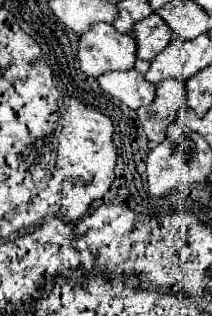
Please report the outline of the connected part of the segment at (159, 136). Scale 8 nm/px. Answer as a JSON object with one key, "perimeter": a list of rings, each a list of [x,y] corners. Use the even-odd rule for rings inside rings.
{"perimeter":[[[175,79],[161,81],[157,85],[153,103],[137,109],[137,117],[145,129],[147,139],[151,143],[161,143],[165,139],[165,131],[169,123],[175,121],[177,113],[183,107],[187,107],[183,81],[175,81]]]}

